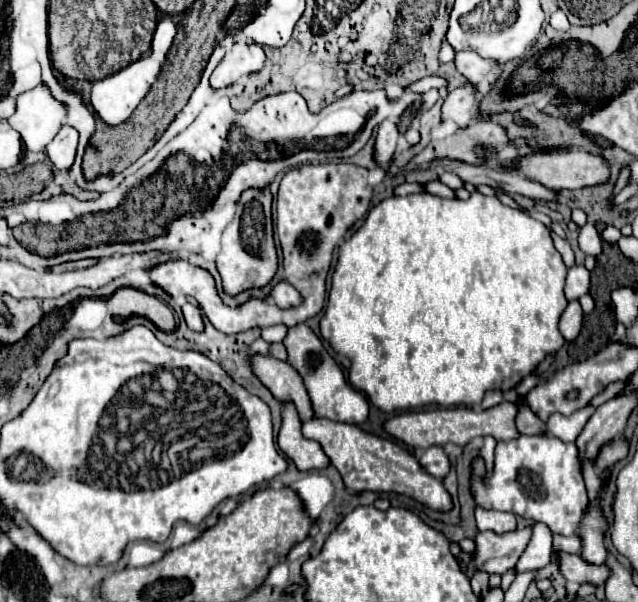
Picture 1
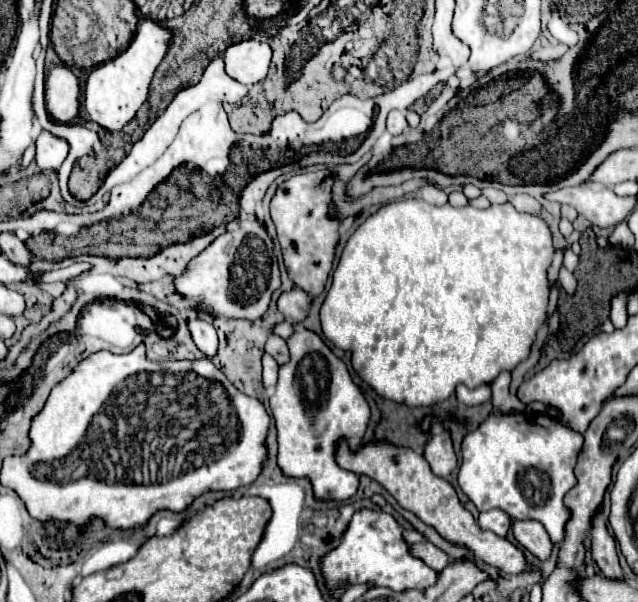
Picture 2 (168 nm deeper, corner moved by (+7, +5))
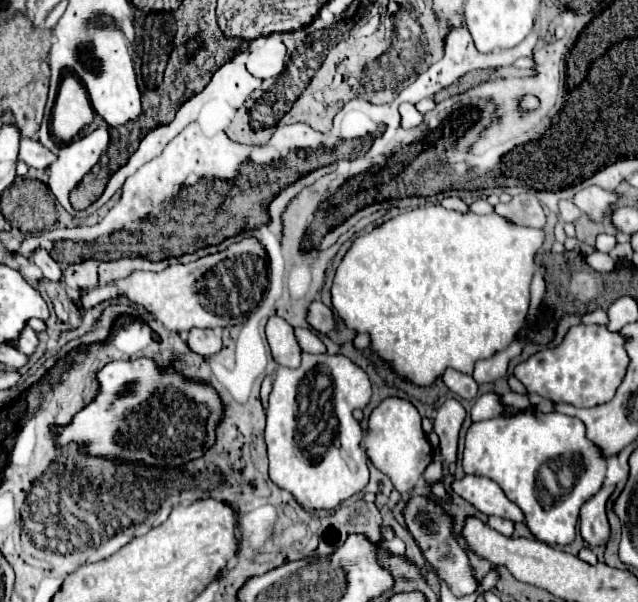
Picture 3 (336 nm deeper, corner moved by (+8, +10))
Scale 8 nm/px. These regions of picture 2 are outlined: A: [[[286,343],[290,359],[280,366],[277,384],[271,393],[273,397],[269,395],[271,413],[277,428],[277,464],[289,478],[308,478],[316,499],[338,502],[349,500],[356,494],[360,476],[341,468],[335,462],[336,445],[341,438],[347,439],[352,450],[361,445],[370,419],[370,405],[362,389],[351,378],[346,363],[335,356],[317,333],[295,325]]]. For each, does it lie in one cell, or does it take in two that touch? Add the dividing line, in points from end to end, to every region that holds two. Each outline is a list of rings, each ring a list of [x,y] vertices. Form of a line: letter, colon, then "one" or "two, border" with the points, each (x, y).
A: one

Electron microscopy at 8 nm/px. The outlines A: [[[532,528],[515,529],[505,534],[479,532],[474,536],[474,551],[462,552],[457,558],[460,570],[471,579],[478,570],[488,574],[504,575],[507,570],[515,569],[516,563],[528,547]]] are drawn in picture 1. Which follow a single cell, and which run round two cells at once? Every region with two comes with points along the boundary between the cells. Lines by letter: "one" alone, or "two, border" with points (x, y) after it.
A: one

